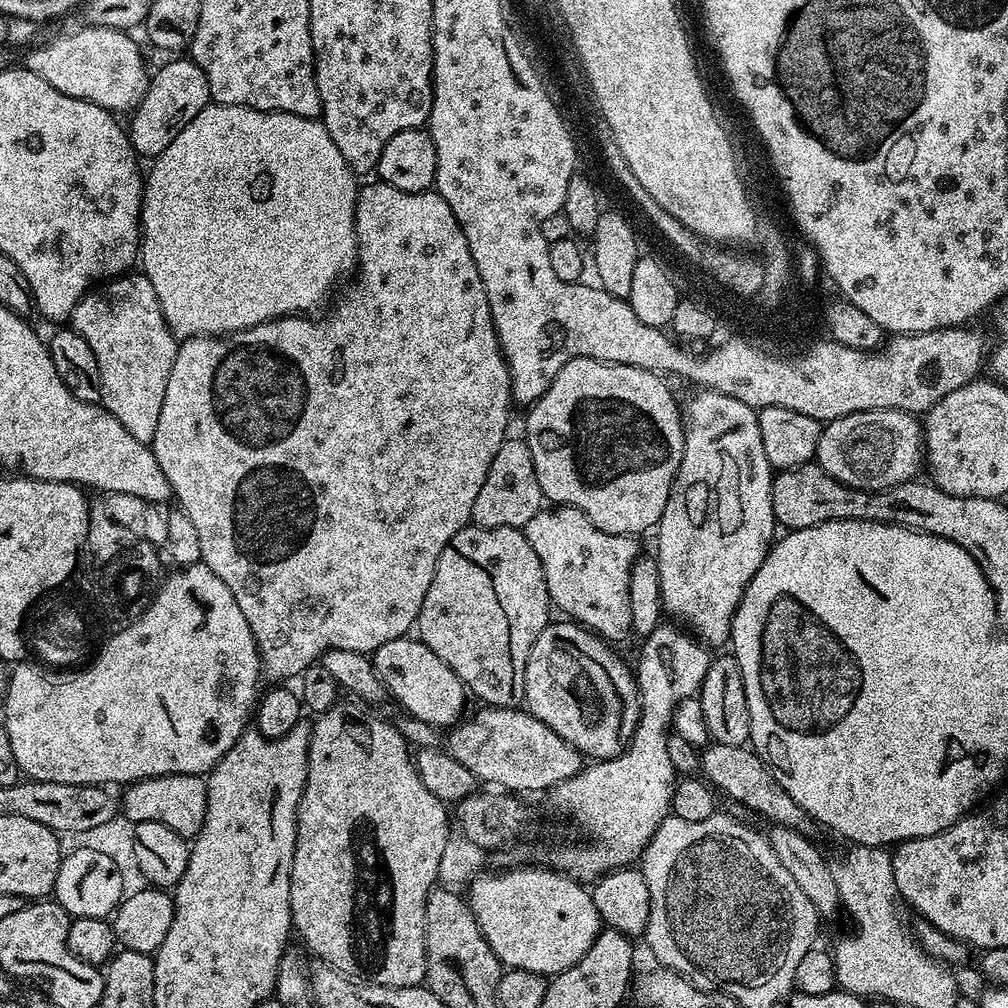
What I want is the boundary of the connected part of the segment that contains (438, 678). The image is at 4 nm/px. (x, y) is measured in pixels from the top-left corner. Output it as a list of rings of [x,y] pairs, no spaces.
[[[400,636],[385,644],[375,645],[373,652],[376,653],[371,653],[370,659],[378,678],[384,683],[385,693],[393,696],[407,715],[421,719],[437,730],[451,729],[465,715],[464,683],[419,638]]]

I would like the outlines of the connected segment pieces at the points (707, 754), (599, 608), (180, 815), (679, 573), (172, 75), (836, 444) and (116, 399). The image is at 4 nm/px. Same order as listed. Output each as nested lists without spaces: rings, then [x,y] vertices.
[[[715,742],[709,743],[700,752],[700,772],[703,779],[711,784],[719,793],[725,792],[730,799],[741,804],[744,808],[749,808],[752,812],[757,812],[760,816],[765,816],[768,822],[778,824],[783,828],[798,830],[804,836],[812,836],[817,831],[818,825],[809,816],[790,794],[786,794],[786,789],[782,787],[782,782],[774,778],[774,774],[762,762],[762,758],[751,747],[739,744],[738,746],[726,746]]]
[[[545,506],[541,508],[530,522],[522,529],[530,546],[534,546],[534,554],[538,554],[538,562],[542,562],[542,570],[546,574],[548,597],[557,609],[565,612],[565,617],[584,625],[590,632],[596,633],[601,640],[617,642],[633,635],[630,622],[630,570],[641,555],[640,540],[634,536],[606,534],[606,530],[598,530],[582,510],[567,506]]]
[[[174,774],[159,776],[149,780],[138,780],[135,784],[123,789],[122,812],[129,816],[132,824],[138,822],[162,822],[162,826],[170,826],[170,830],[179,836],[194,838],[202,830],[202,822],[206,818],[206,798],[208,782],[204,776],[190,774]]]
[[[696,390],[688,401],[683,401],[682,415],[682,462],[672,483],[666,510],[662,510],[660,523],[654,529],[654,559],[662,586],[660,597],[665,613],[673,621],[687,626],[701,644],[727,645],[732,635],[732,619],[742,602],[742,594],[750,578],[758,574],[758,566],[762,566],[778,532],[772,505],[774,469],[766,458],[766,450],[762,450],[757,409],[746,406],[746,402],[738,402],[738,398],[730,398],[715,390]]]
[[[172,58],[149,77],[146,94],[133,109],[128,122],[129,140],[137,155],[147,158],[160,156],[194,117],[211,103],[206,74],[190,58]]]
[[[866,410],[827,421],[820,429],[814,457],[830,478],[848,488],[877,492],[917,479],[926,460],[924,430],[913,413],[898,410]]]
[[[132,270],[93,287],[74,306],[70,327],[78,334],[82,334],[90,350],[94,350],[98,374],[102,374],[102,407],[110,414],[114,414],[114,418],[118,418],[118,422],[126,426],[129,434],[133,438],[138,438],[138,442],[151,445],[154,429],[158,426],[158,414],[162,414],[162,398],[166,398],[166,382],[170,382],[170,370],[174,366],[178,337],[172,333],[162,314],[158,294],[154,294],[150,278],[146,278],[143,271]]]

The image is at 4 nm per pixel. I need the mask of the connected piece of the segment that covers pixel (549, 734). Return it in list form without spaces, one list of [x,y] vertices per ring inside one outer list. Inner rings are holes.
[[[480,706],[480,709],[472,717],[470,716],[461,719],[447,733],[446,751],[455,760],[462,762],[462,766],[466,766],[466,770],[470,770],[470,774],[474,774],[477,781],[484,783],[485,780],[488,783],[485,785],[495,786],[497,789],[507,790],[512,794],[525,794],[524,792],[540,792],[543,788],[544,791],[550,790],[558,782],[566,778],[574,778],[574,774],[580,772],[582,757],[579,750],[570,746],[570,742],[558,738],[558,734],[554,734],[554,730],[546,726],[546,722],[538,722],[538,718],[534,718],[532,713],[523,707]]]

